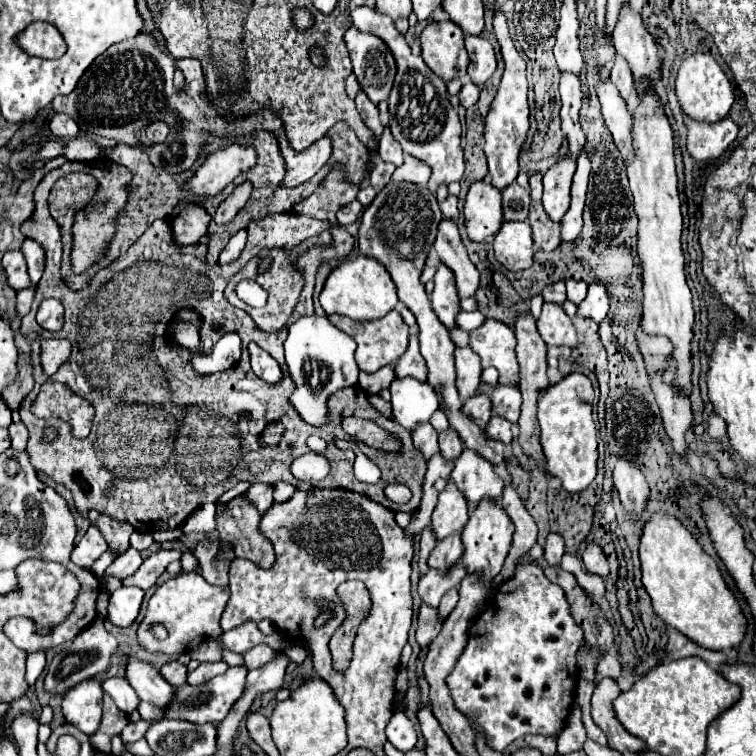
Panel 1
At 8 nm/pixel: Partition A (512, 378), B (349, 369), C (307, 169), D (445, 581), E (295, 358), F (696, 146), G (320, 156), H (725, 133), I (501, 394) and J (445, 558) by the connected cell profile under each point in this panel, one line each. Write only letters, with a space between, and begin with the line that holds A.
A
B E
C G
D
F H
I
J

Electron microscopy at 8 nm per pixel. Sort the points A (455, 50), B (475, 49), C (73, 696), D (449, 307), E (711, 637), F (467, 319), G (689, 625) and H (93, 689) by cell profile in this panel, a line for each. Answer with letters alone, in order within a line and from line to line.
A
B
C H
D
E G
F

